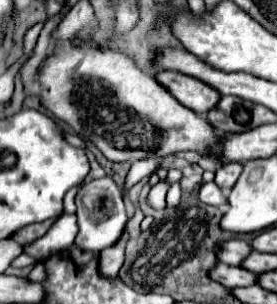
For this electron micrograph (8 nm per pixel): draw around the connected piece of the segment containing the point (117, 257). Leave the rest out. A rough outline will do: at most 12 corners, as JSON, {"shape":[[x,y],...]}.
{"shape":[[125,230],[121,242],[99,254],[99,274],[115,280],[123,264]]}

